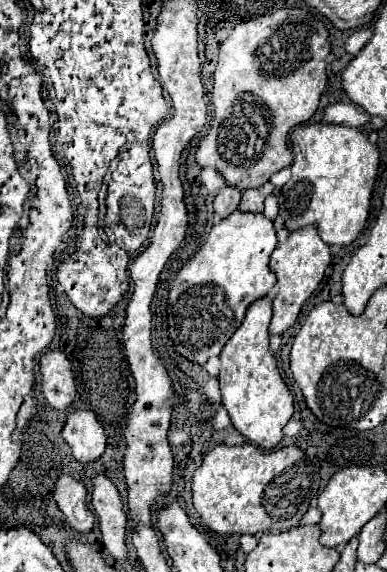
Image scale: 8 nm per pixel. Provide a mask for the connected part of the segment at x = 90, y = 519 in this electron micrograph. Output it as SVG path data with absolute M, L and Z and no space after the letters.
M59 476L55 484L55 502L75 532L85 536L93 530L95 516L87 506L87 490L81 482L71 476Z

